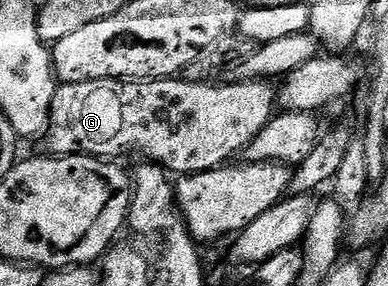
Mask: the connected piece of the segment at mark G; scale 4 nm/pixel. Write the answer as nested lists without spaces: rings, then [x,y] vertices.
[[[117,79],[112,81],[88,81],[87,83],[75,83],[74,85],[62,85],[58,84],[57,90],[55,91],[55,99],[51,103],[51,111],[49,112],[49,128],[45,130],[43,134],[43,142],[45,141],[44,152],[46,154],[55,157],[71,157],[74,155],[88,155],[90,157],[99,157],[102,159],[117,159],[120,153],[129,153],[134,149],[137,153],[146,153],[150,162],[156,163],[161,166],[162,169],[168,171],[173,175],[188,175],[190,173],[202,173],[208,169],[219,169],[222,165],[232,162],[233,157],[236,155],[244,154],[245,149],[255,139],[255,135],[259,135],[259,131],[263,131],[263,127],[267,127],[267,123],[275,116],[275,106],[277,105],[277,94],[274,86],[269,81],[235,81],[232,83],[224,83],[225,85],[213,85],[217,83],[210,83],[209,81],[187,81],[184,79]]]

